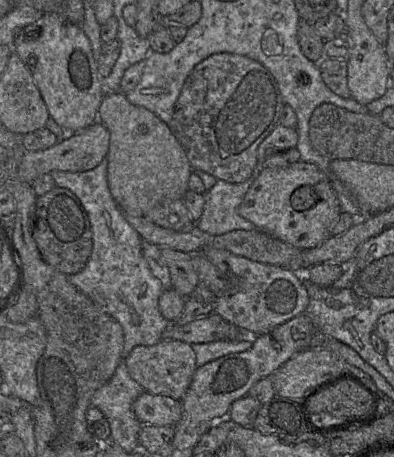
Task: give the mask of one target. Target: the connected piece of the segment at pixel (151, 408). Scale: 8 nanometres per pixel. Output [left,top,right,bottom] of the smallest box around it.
[133,391,182,426]

